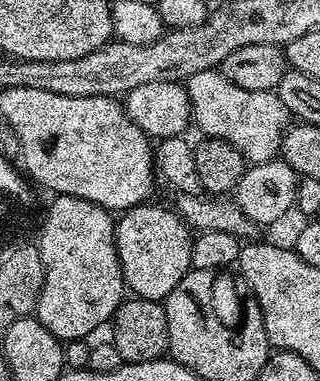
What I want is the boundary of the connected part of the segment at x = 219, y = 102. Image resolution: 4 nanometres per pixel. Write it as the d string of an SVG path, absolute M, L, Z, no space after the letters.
M219 70L193 74L186 80L185 87L194 127L199 127L204 137L229 142L247 159L248 165L264 164L280 155L283 136L289 127L289 113L278 94L245 90L229 82Z

